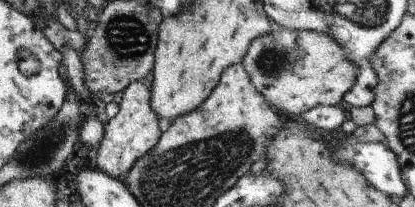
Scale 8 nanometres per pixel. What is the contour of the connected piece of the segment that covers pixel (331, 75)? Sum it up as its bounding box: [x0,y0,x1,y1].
[242,24,356,117]

